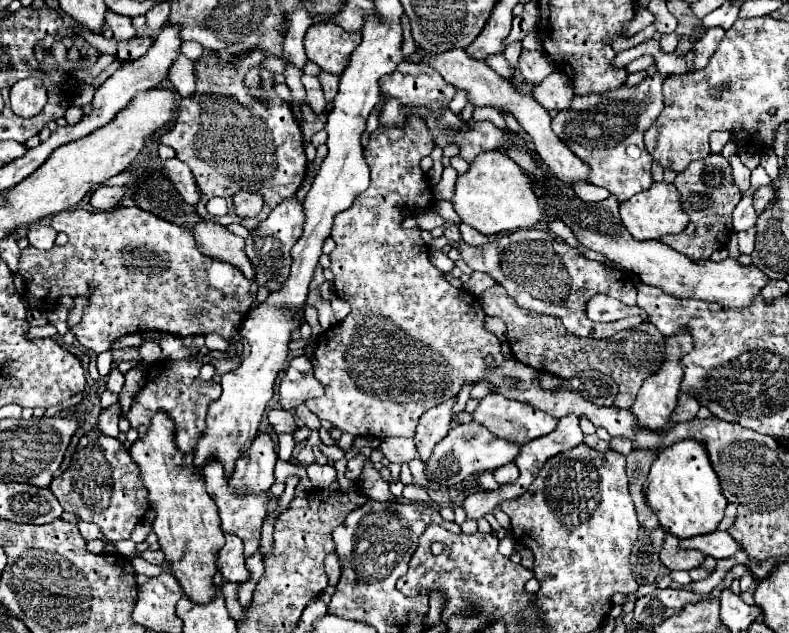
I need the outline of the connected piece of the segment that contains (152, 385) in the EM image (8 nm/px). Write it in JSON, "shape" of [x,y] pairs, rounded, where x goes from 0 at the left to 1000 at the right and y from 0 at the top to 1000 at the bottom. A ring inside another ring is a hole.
{"shape":[[[248,564],[218,570],[205,567],[195,573],[188,586],[188,605],[180,611],[180,618],[172,624],[172,633],[167,637],[165,652],[160,656],[170,678],[175,678],[177,690],[185,684],[190,662],[200,646],[208,646],[223,668],[223,697],[228,712],[243,716],[248,700],[253,697],[256,684],[261,681],[261,652],[264,640],[279,627],[279,608],[274,602],[259,602],[253,599],[253,580],[259,573]]]}

